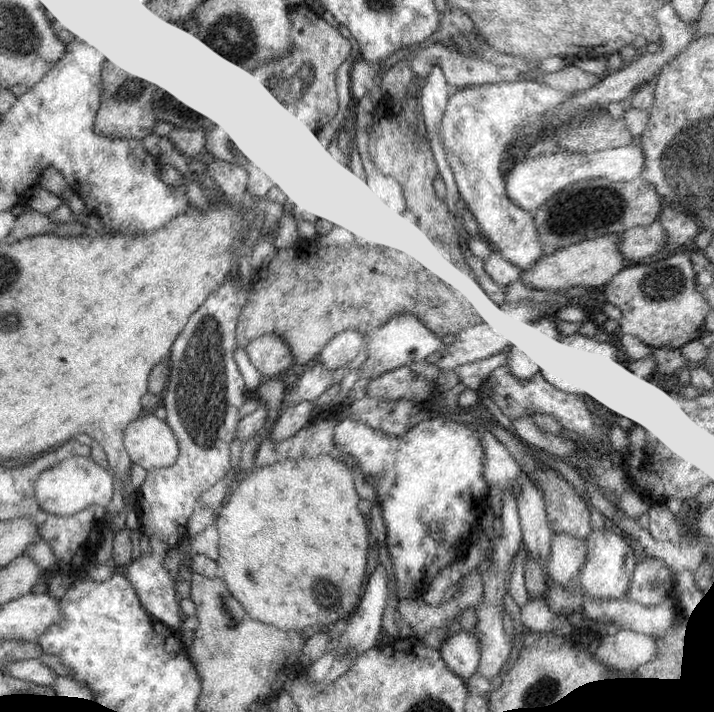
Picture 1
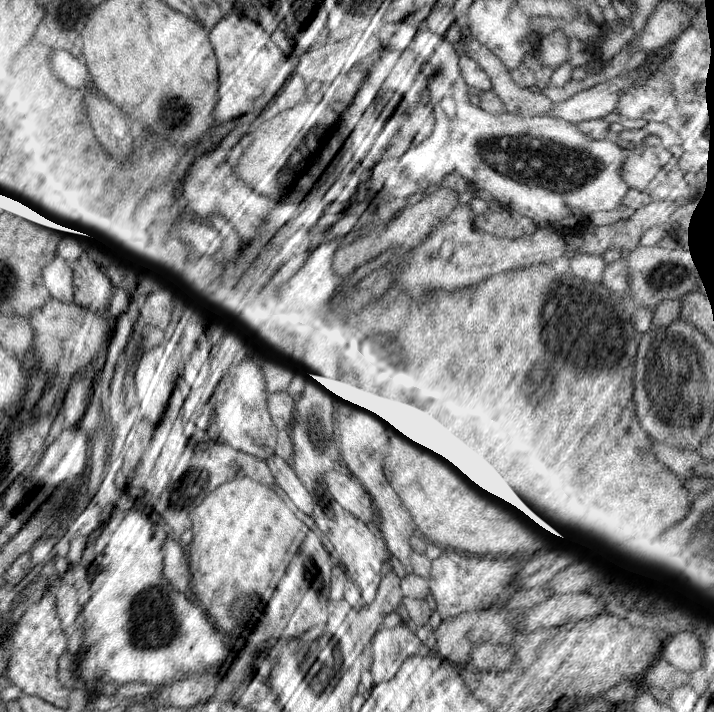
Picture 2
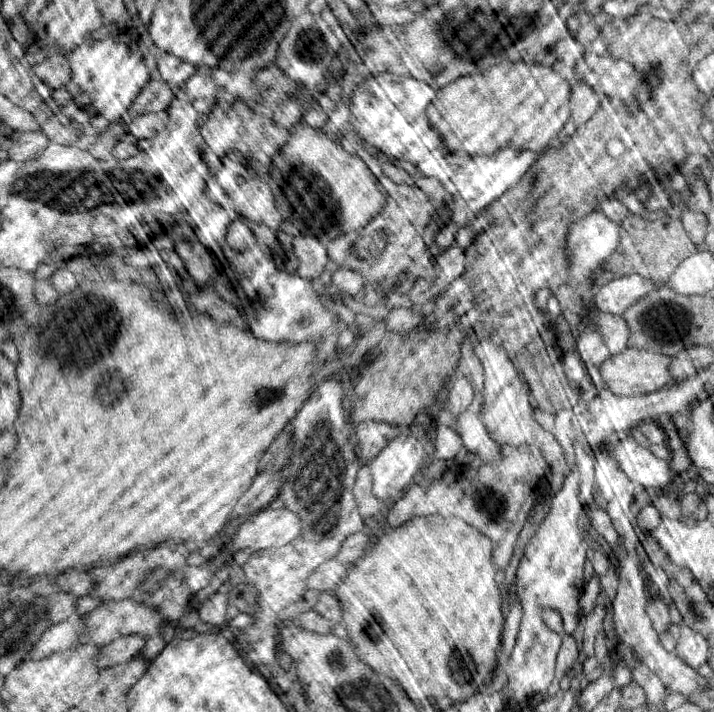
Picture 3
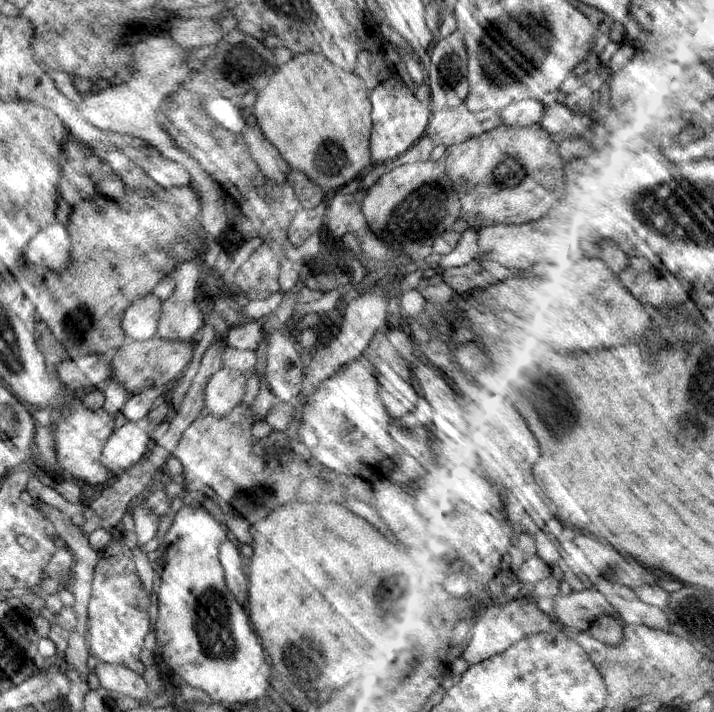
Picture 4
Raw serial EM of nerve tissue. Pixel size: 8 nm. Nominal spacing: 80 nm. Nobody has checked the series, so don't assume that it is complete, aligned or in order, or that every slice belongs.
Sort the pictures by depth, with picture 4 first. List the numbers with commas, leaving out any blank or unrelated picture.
4, 2, 3, 1

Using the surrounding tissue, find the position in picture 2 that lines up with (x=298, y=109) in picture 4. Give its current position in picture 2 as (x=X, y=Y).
(x=127, y=54)

